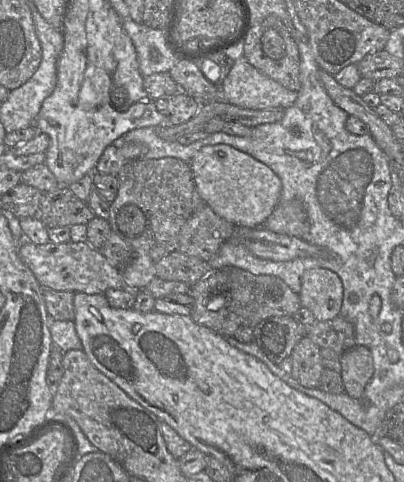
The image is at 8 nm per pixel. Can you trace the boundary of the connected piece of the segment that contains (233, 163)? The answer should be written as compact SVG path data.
M227 144L202 147L191 160L200 198L220 217L237 227L262 226L280 201L282 182L267 165Z

